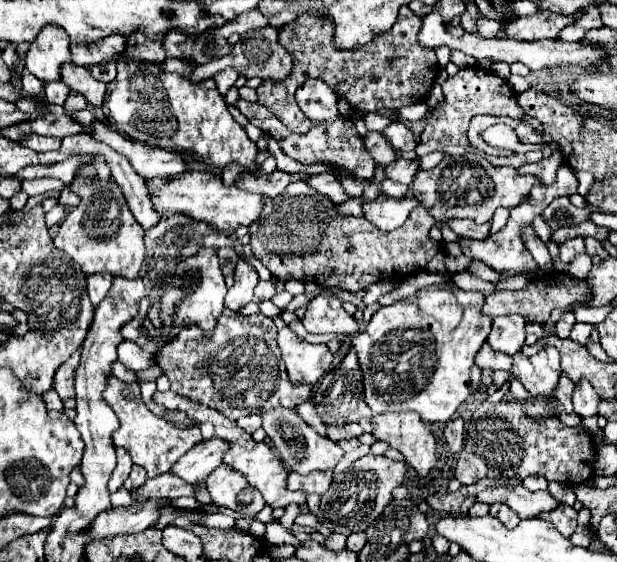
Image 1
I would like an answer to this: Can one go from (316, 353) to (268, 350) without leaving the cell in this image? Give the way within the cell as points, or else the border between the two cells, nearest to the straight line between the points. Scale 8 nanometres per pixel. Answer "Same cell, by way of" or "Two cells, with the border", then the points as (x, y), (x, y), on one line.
Two cells, with the border (278, 330), (276, 341), (281, 349), (282, 361), (284, 362), (286, 373), (289, 375), (290, 383), (292, 385), (309, 385), (313, 388)

